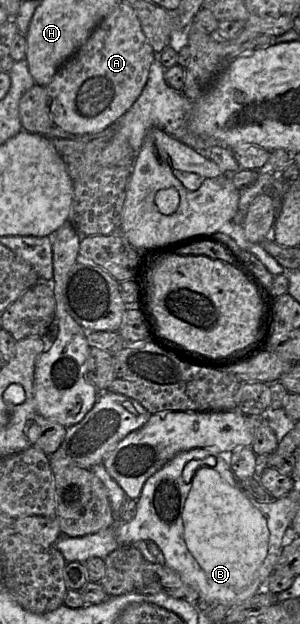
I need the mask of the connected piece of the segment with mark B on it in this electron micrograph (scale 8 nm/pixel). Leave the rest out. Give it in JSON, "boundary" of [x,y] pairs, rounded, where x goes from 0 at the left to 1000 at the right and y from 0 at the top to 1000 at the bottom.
{"boundary":[[[647,718],[603,724],[490,768],[457,801],[447,830],[427,837],[390,837],[387,862],[400,873],[447,873],[470,865],[513,867],[543,886],[550,904],[587,915],[607,931],[647,947],[647,955],[667,963],[667,968],[800,970],[850,955],[873,942],[873,934],[887,926],[867,921],[867,910],[883,901],[897,872],[897,848],[883,829],[803,787],[823,788],[827,785],[803,777],[733,726],[683,718]]]}

